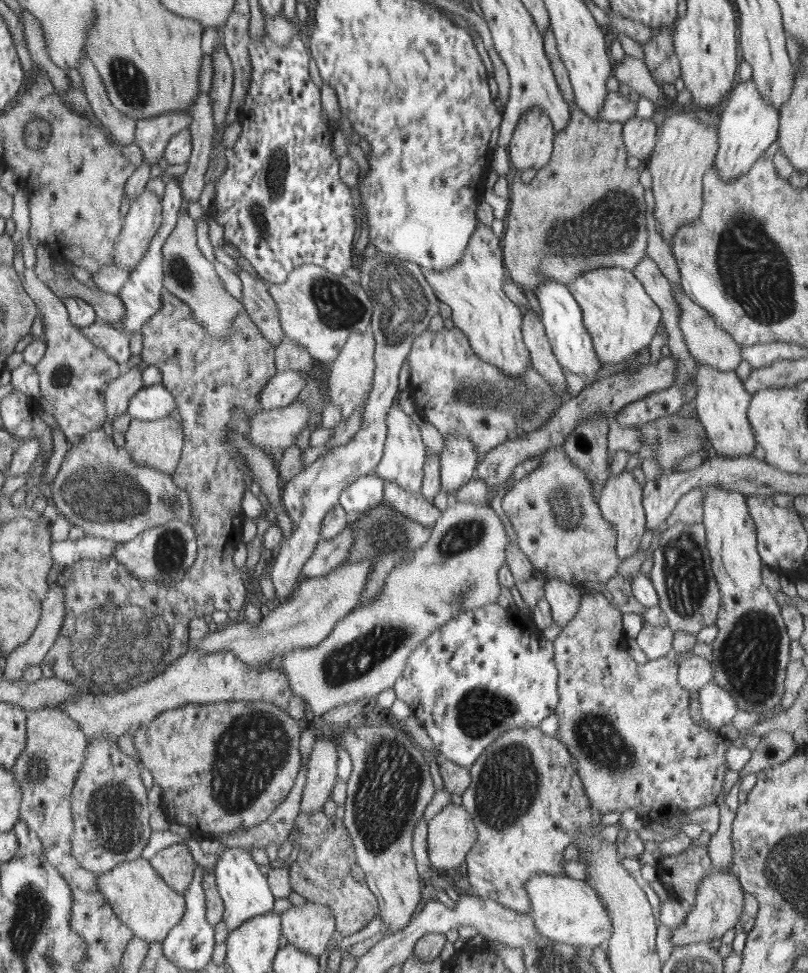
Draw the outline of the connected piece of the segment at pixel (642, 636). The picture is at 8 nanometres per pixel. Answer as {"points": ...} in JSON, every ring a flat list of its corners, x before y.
{"points":[[645,622,633,645,642,657,652,660,671,655,672,639,673,630,670,626,652,626,650,622]]}

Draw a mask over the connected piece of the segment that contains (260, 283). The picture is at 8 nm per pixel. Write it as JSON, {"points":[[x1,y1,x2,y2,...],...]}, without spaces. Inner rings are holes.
{"points":[[239,264,236,270,242,281,241,301,248,316,257,322,266,340,270,340,274,346,279,345,286,339,285,329,282,328,280,308,269,293,268,283,258,274,248,273]]}

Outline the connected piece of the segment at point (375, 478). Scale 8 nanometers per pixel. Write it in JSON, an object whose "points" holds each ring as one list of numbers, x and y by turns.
{"points":[[378,474,361,476,342,492,340,505,349,516,366,513,383,502,384,486]]}

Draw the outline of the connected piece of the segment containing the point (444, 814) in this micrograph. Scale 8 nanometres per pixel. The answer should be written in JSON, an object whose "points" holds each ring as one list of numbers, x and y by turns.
{"points":[[451,802,427,823,427,852,431,866,458,868,476,843,473,815,462,805]]}

